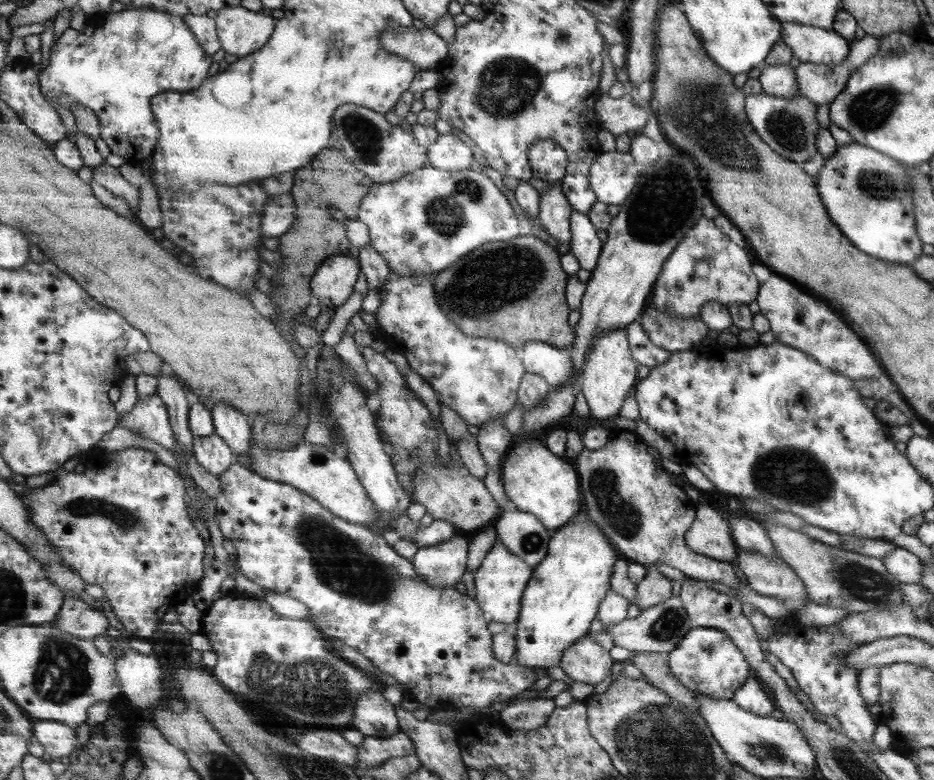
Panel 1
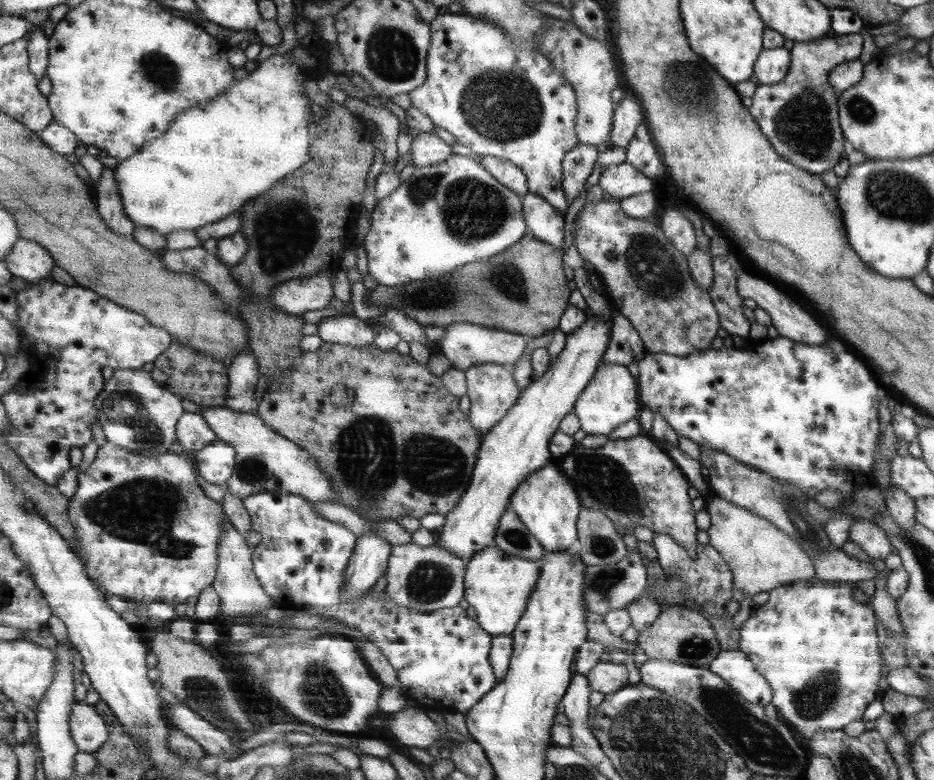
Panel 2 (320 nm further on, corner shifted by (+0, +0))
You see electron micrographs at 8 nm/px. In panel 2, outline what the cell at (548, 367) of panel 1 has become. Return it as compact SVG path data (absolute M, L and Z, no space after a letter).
M451 323L446 329L439 354L443 355L452 369L464 372L467 368L479 364L501 364L504 367L513 366L526 348L524 337L515 333L502 332L497 329L487 329L471 323Z

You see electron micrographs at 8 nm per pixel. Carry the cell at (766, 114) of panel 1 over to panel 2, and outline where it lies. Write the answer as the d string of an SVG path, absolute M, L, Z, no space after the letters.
M859 33L848 35L827 34L821 39L811 39L807 42L793 42L790 49L789 70L785 78L779 83L770 85L757 85L752 94L751 116L759 120L759 128L766 139L774 147L779 156L807 172L821 175L832 168L841 160L843 154L843 136L837 124L837 103L835 90L829 81L830 70L858 58L861 54L862 39Z

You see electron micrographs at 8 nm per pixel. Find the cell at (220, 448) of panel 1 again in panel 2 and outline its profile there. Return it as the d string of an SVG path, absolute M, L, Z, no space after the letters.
M217 439L195 454L200 476L211 484L225 487L236 470L236 450L229 443Z

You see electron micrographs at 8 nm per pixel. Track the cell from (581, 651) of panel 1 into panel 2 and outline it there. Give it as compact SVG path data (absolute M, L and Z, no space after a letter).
M610 661L598 662L588 671L586 679L591 691L604 695L628 685L627 669L621 663L614 664Z

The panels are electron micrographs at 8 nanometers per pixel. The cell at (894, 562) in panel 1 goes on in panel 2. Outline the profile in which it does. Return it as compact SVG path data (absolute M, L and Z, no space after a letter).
M855 518L850 524L849 540L861 547L869 561L884 560L889 553L894 552L893 545L884 530L871 521Z

